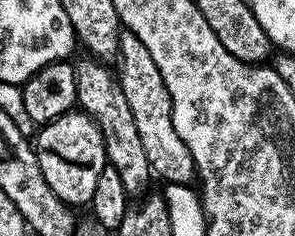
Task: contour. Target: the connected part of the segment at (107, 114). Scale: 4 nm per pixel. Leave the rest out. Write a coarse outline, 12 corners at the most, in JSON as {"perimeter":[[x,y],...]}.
{"perimeter":[[74,62],[77,105],[101,131],[128,198],[148,192],[151,164],[118,76]]}

